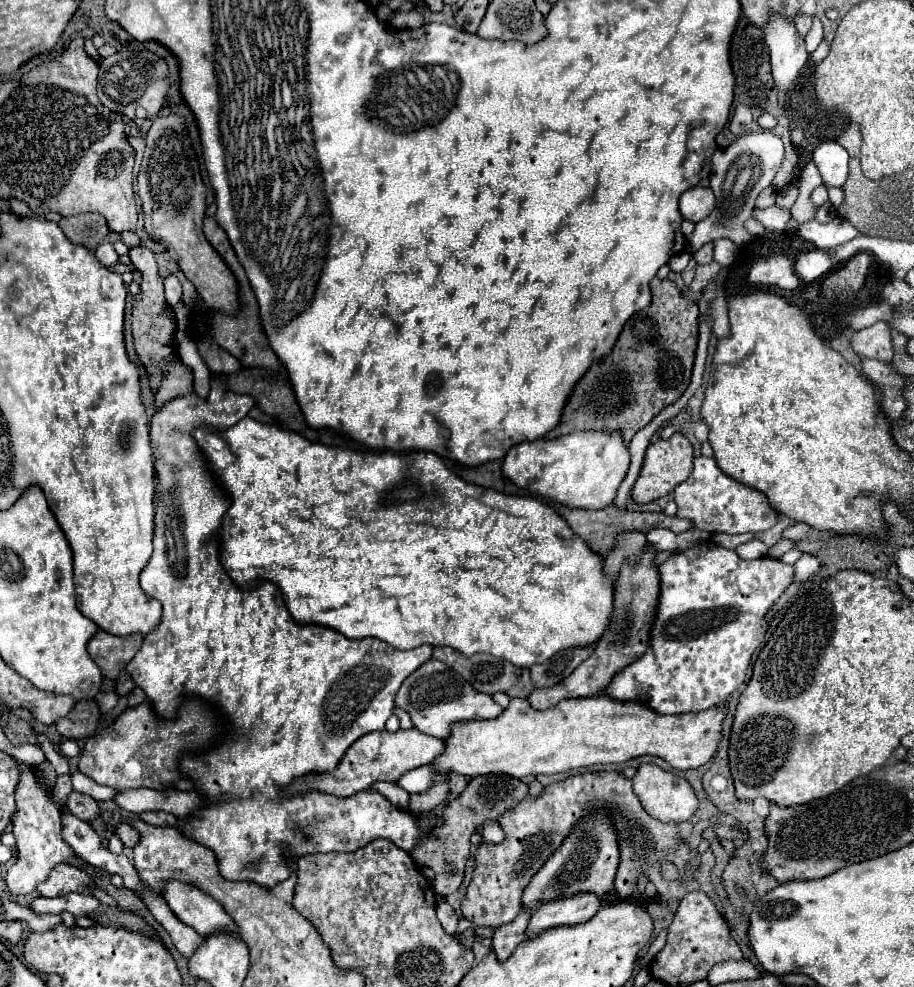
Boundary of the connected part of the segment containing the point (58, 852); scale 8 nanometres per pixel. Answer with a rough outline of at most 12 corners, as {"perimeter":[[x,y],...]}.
{"perimeter":[[17,762],[13,896],[57,864],[99,874],[61,836],[63,808],[37,768]]}

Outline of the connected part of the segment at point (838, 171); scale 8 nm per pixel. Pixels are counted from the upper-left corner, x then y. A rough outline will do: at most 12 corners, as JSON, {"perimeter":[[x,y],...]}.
{"perimeter":[[821,142],[813,162],[829,188],[849,178],[847,152],[837,142]]}

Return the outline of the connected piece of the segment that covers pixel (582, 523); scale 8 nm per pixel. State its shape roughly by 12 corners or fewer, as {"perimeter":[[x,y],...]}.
{"perimeter":[[555,510],[589,546],[607,556],[621,530],[687,532],[691,520],[665,512]]}

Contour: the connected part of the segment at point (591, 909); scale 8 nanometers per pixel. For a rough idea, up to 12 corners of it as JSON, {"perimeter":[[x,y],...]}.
{"perimeter":[[593,892],[549,900],[533,912],[527,936],[587,922],[601,898]]}

